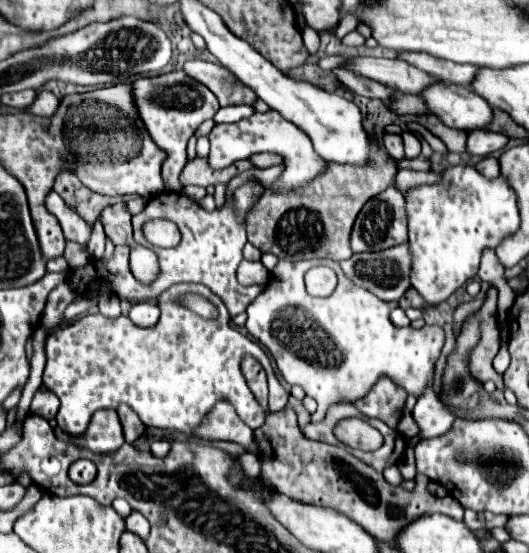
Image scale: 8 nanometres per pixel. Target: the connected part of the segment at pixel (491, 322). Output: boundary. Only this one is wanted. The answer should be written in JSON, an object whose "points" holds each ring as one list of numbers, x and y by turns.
{"points":[[489,288,483,306,475,312,481,324,481,340,469,354,469,366,473,378,479,382,493,380,497,390,503,390,503,376,495,372,493,358,499,352,499,322,497,322,497,288]]}

